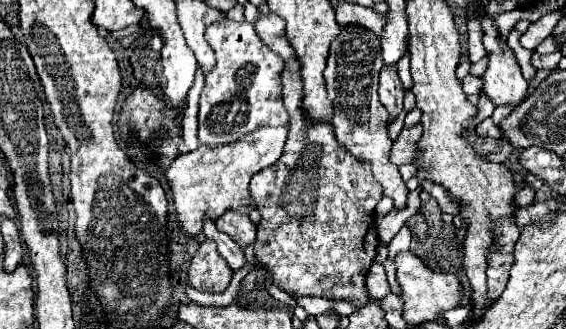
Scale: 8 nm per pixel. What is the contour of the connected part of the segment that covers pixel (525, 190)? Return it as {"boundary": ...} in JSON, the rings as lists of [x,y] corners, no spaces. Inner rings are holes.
{"boundary":[[[524,185],[519,189],[519,193],[515,195],[515,207],[527,207],[535,201],[535,191],[529,185]]]}

